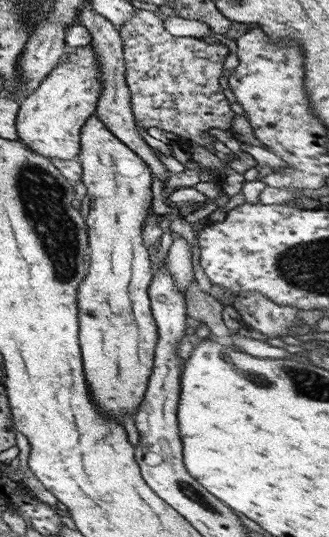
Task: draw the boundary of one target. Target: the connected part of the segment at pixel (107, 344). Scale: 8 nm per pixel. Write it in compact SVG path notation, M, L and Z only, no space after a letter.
M96 114L88 116L79 132L80 150L76 156L81 166L81 181L89 198L86 223L90 260L86 276L77 291L79 321L78 343L82 358L84 379L90 395L101 414L118 420L122 413L135 415L142 402L148 377L152 372L153 351L157 342L157 326L151 316L148 285L151 280L151 261L142 238L142 225L148 215L152 192L151 174L146 163L122 144L106 128Z

